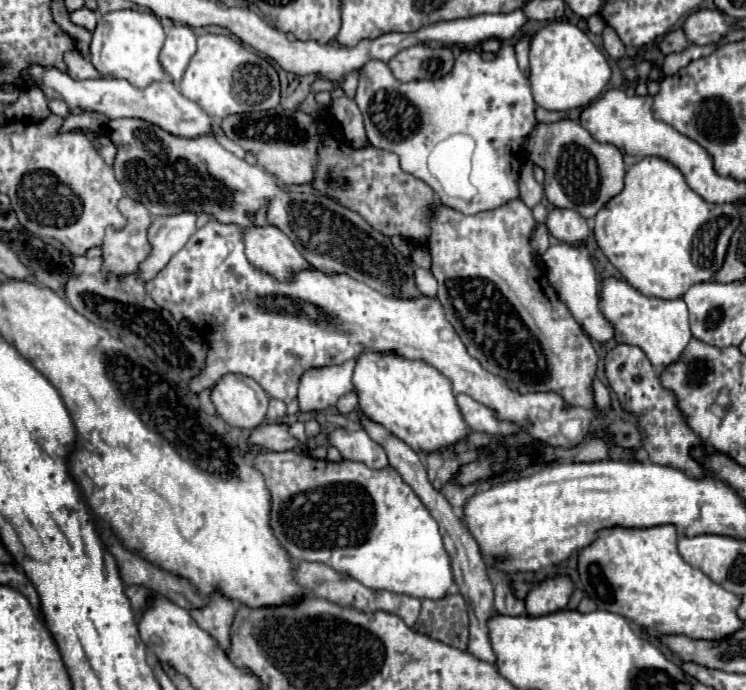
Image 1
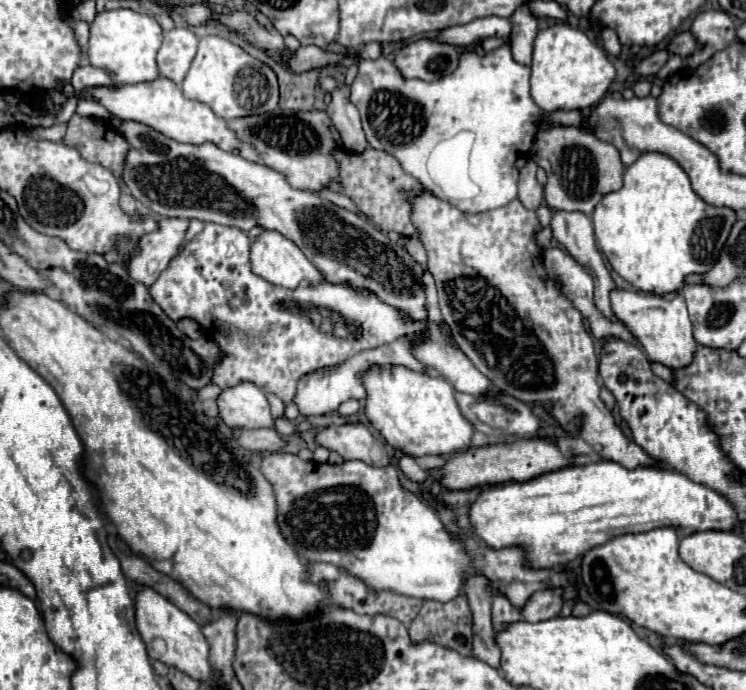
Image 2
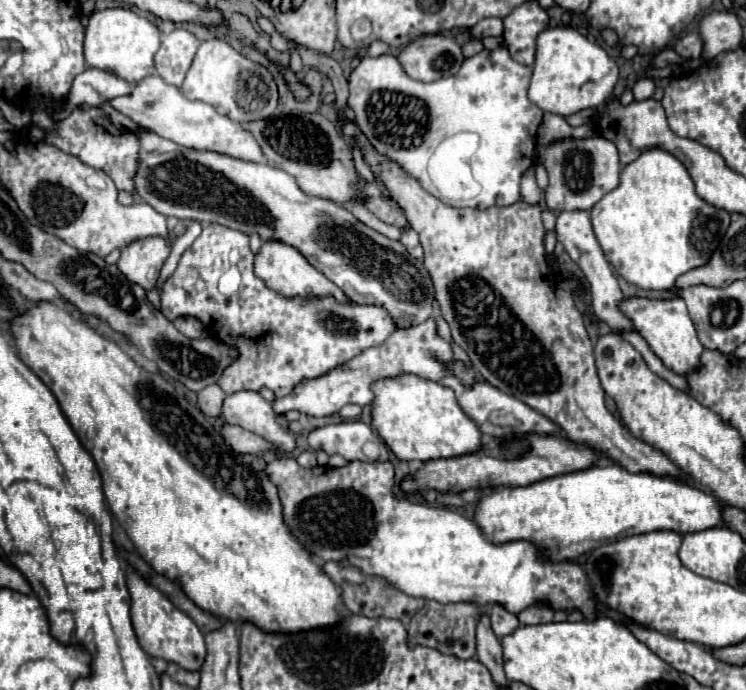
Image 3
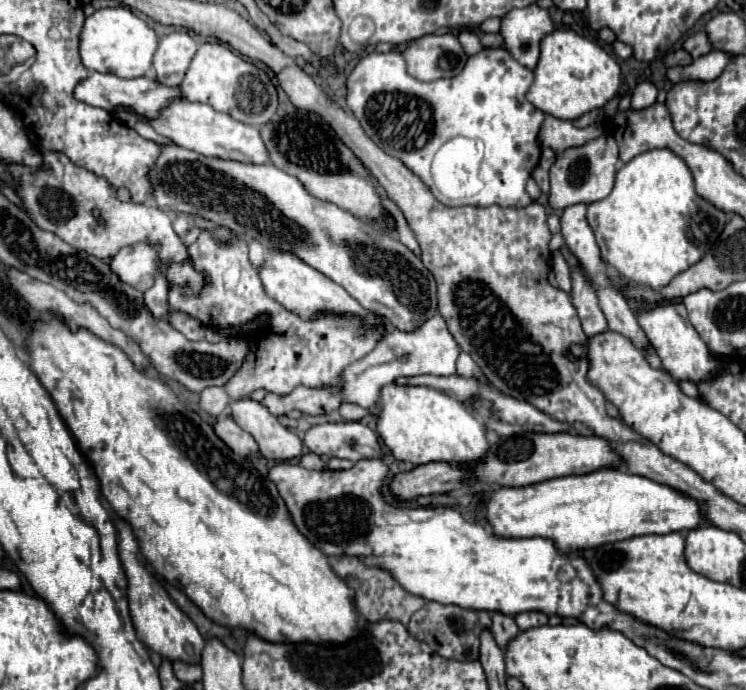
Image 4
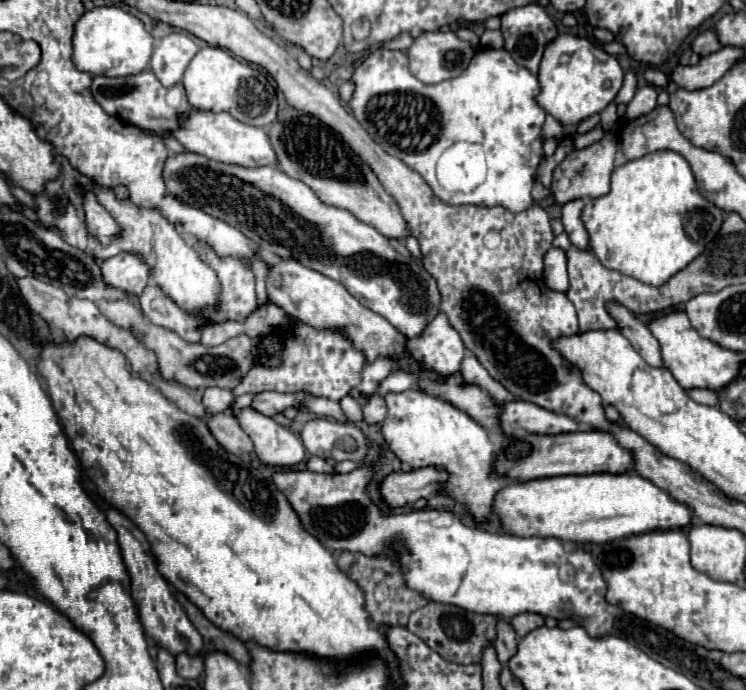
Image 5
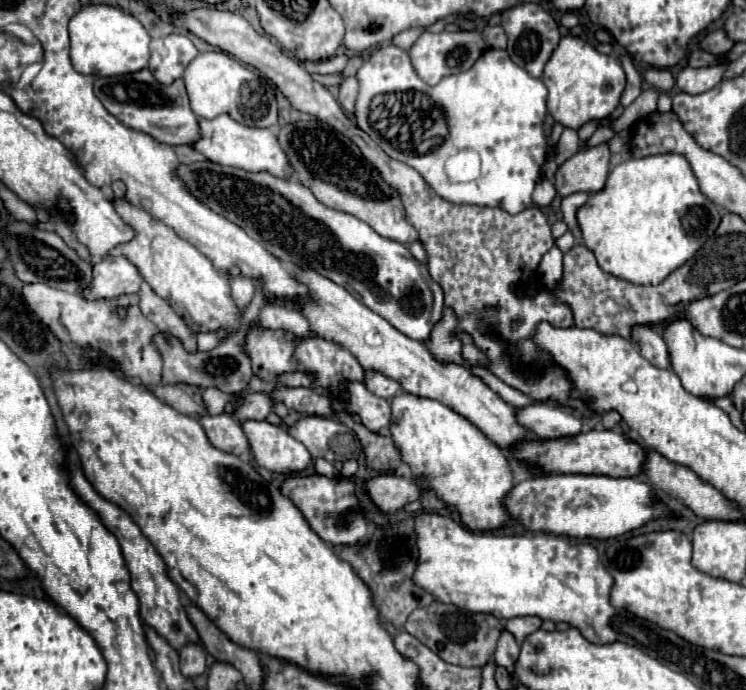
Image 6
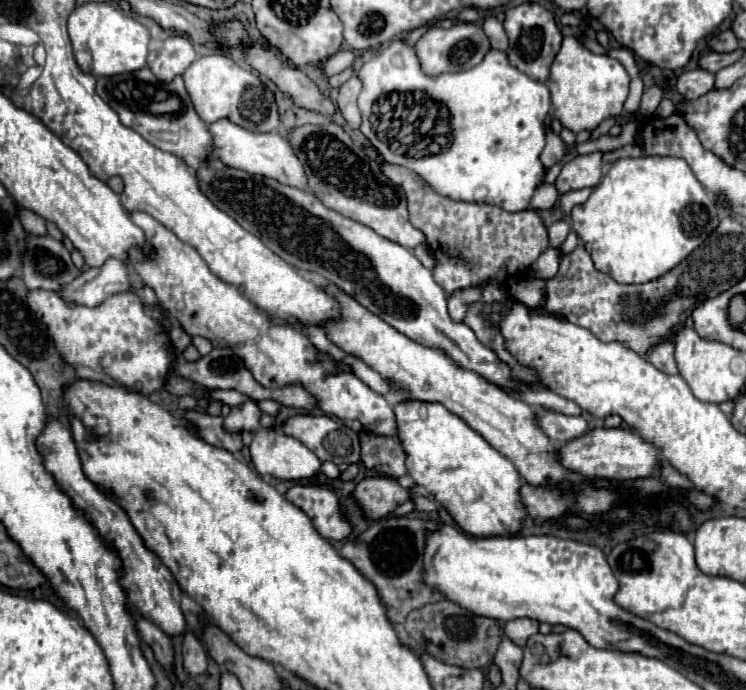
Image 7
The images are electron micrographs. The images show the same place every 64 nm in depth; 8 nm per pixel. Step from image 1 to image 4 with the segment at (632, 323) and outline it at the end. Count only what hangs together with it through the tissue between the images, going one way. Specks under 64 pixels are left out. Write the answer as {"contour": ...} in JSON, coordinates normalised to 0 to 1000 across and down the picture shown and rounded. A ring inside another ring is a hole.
{"contour":[[[914,438],[882,441],[877,446],[850,449],[850,452],[853,452],[858,475],[869,487],[869,496],[874,499],[874,504],[885,516],[887,533],[895,542],[901,542],[903,551],[938,554],[938,551],[949,551],[962,542],[962,536],[968,533],[968,525],[954,516],[954,510],[949,507],[944,493],[936,487],[936,481],[930,478],[930,472],[922,464],[922,455],[920,455],[920,446]]]}

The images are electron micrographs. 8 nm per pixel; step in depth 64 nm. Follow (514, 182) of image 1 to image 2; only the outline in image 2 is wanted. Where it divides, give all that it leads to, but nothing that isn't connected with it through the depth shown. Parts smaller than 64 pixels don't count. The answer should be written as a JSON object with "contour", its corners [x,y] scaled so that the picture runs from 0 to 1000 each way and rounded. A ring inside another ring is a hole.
{"contour":[[[678,61],[676,67],[670,67],[668,72],[662,75],[654,75],[651,81],[641,81],[638,75],[633,72],[625,72],[619,75],[617,81],[617,93],[611,99],[611,104],[590,113],[590,116],[579,116],[579,119],[568,119],[568,116],[544,116],[536,110],[536,104],[531,101],[531,96],[525,93],[523,84],[504,84],[504,87],[485,87],[483,96],[480,96],[480,110],[472,122],[472,136],[469,136],[469,145],[472,151],[483,159],[483,168],[485,168],[485,183],[488,183],[488,191],[491,191],[491,203],[499,214],[504,217],[515,217],[525,226],[534,229],[539,246],[550,255],[555,255],[558,261],[566,264],[566,270],[579,278],[584,287],[611,299],[614,304],[619,304],[622,310],[641,310],[641,307],[651,307],[651,304],[660,304],[660,301],[670,301],[670,299],[678,299],[681,293],[686,293],[692,284],[694,284],[694,275],[692,275],[692,264],[694,264],[694,252],[697,252],[697,243],[705,238],[708,226],[710,226],[710,214],[713,214],[713,206],[716,206],[716,197],[727,180],[727,159],[718,154],[718,148],[710,142],[710,99],[708,96],[700,96],[694,93],[689,84],[686,84],[686,75],[684,75],[684,64]]]}

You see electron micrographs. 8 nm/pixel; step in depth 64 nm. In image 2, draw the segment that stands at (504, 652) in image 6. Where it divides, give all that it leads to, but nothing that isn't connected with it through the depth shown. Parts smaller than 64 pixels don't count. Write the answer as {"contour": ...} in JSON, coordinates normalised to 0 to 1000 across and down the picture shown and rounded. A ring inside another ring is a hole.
{"contour":[[[662,858],[662,872],[660,872],[660,901],[662,901],[662,910],[665,910],[665,913],[673,913],[676,904],[681,904],[681,901],[697,899],[697,896],[700,896],[697,887],[700,887],[700,884],[692,881],[692,878],[686,878],[684,870],[681,870],[676,861]]]}

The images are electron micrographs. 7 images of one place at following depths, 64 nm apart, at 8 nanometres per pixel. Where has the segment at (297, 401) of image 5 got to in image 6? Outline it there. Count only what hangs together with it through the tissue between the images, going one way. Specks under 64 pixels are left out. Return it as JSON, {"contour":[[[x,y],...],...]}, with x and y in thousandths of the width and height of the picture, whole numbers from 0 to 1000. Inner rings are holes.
{"contour":[[[343,568],[343,571],[332,571],[327,574],[327,586],[316,591],[314,603],[324,612],[330,606],[340,606],[340,609],[354,609],[365,591],[367,591],[370,580],[359,571],[359,568]]]}

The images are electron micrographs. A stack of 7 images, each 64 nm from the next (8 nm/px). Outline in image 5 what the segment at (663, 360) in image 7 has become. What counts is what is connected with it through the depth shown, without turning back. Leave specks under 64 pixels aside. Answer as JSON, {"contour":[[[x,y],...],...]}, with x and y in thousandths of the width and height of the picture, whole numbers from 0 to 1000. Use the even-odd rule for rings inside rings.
{"contour":[[[815,438],[812,441],[815,455],[826,464],[831,481],[847,496],[853,510],[871,528],[871,530],[887,530],[887,513],[879,490],[874,481],[863,472],[858,461],[853,461],[842,446],[836,446],[831,438]]]}

